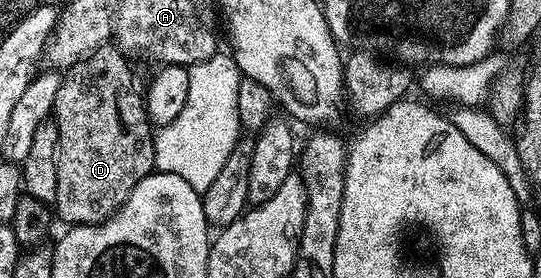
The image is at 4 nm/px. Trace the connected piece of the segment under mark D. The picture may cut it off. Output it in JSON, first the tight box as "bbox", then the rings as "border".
{"bbox":[53,44,155,226],"border":[[[108,44],[97,48],[89,55],[83,58],[77,64],[73,64],[59,79],[57,96],[55,97],[55,109],[53,111],[53,121],[57,124],[59,133],[59,155],[57,156],[57,192],[53,203],[53,210],[56,215],[59,214],[71,226],[94,226],[97,222],[103,222],[110,218],[120,206],[125,204],[127,197],[145,180],[145,176],[155,170],[155,139],[153,137],[153,123],[147,117],[147,108],[144,95],[141,90],[135,87],[135,74],[131,71],[128,55],[124,54],[118,46]]]}

